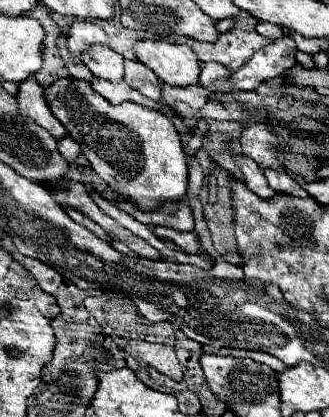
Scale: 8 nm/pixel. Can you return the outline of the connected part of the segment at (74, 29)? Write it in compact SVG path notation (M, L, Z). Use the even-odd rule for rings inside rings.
M75 20L71 24L71 28L69 28L69 50L73 54L77 54L81 58L83 50L87 50L87 46L97 44L97 42L101 42L101 44L107 42L107 34L97 22Z

